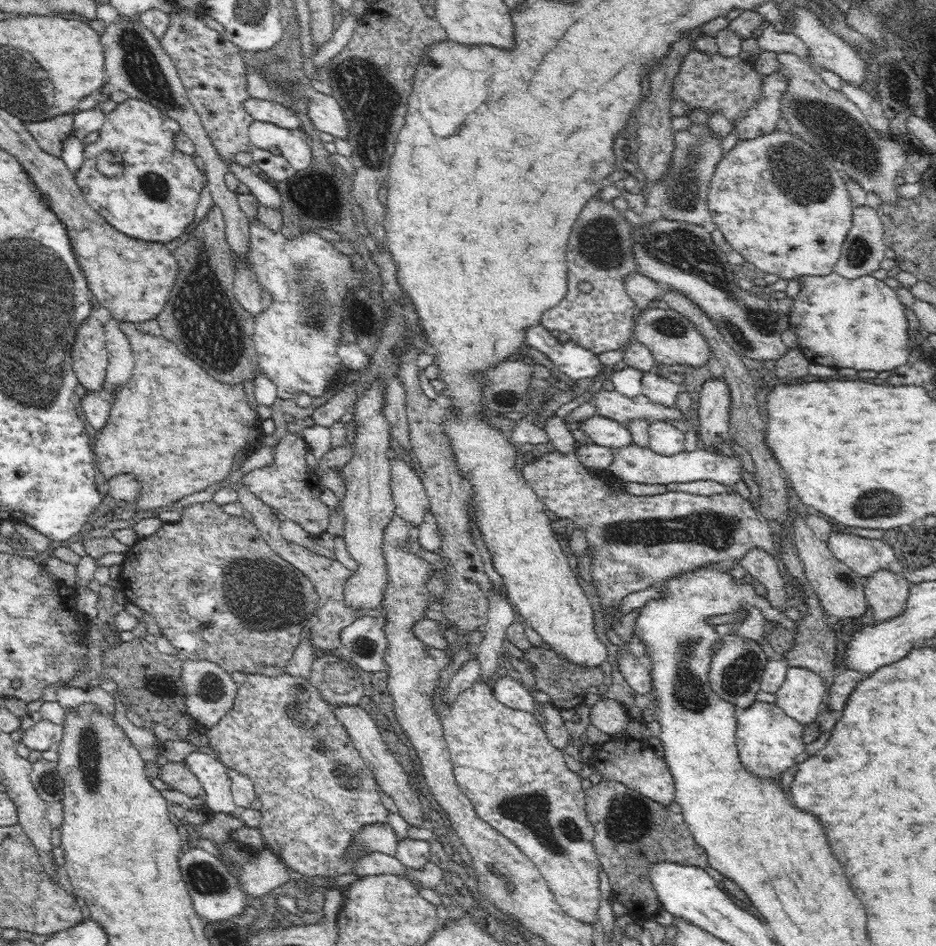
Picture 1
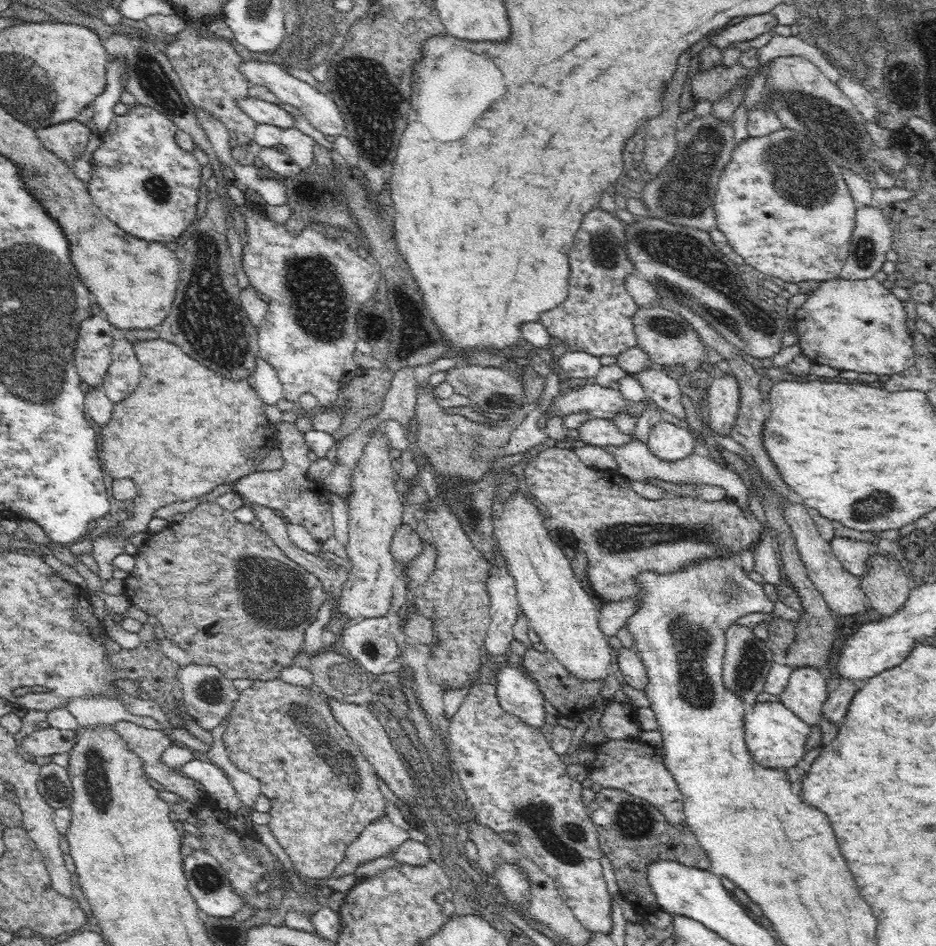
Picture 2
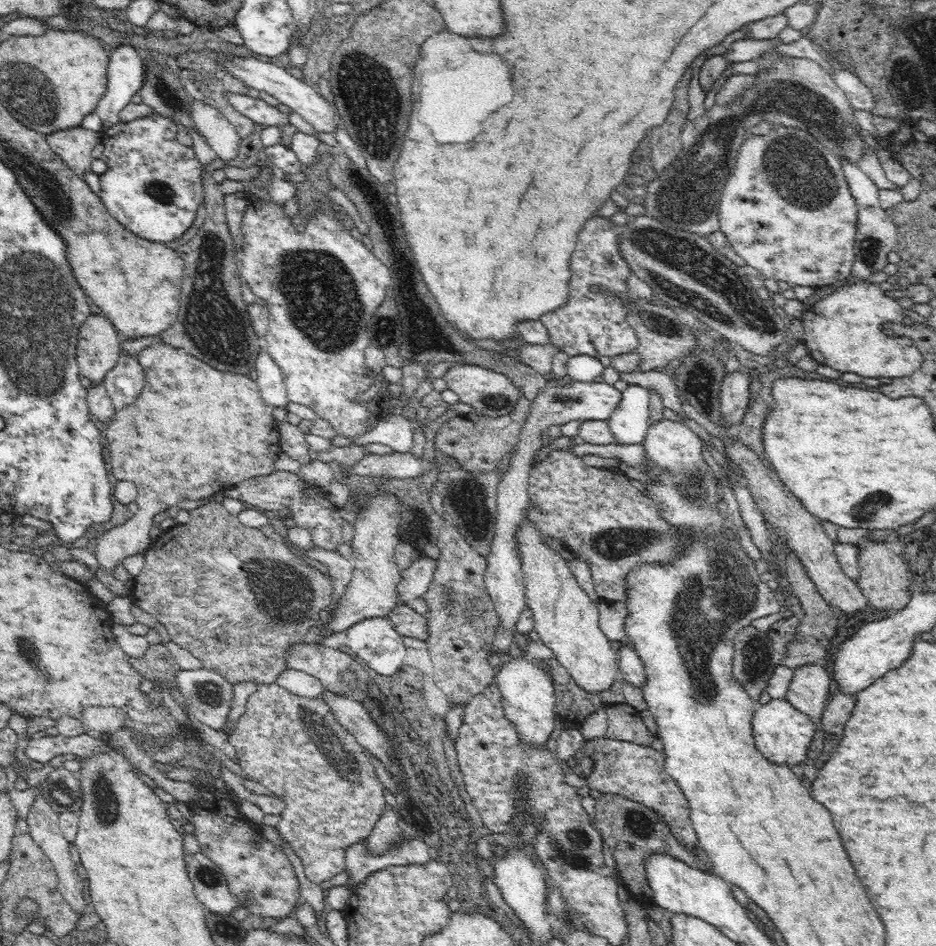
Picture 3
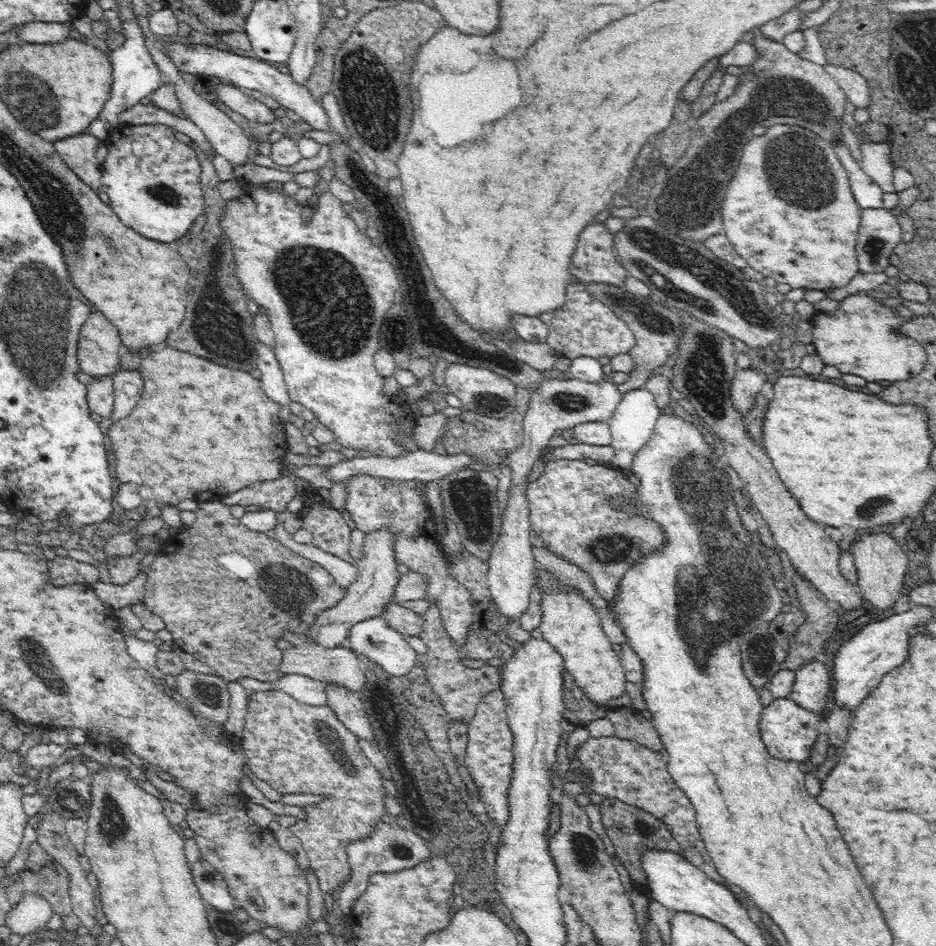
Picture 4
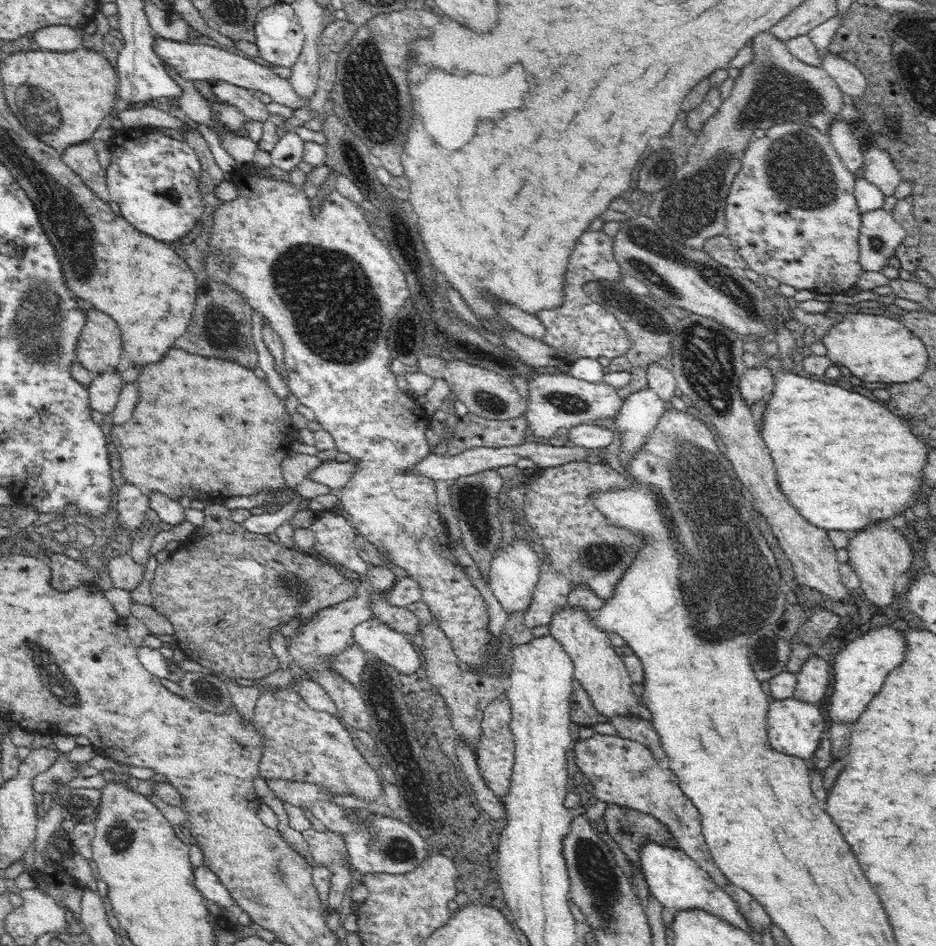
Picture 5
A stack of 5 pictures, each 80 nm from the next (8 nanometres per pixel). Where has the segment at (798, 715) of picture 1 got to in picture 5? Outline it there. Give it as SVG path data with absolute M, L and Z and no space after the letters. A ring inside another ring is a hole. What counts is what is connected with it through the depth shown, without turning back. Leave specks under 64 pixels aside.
M812 655L797 672L797 685L793 696L804 702L818 705L826 698L830 688L831 663L820 655Z

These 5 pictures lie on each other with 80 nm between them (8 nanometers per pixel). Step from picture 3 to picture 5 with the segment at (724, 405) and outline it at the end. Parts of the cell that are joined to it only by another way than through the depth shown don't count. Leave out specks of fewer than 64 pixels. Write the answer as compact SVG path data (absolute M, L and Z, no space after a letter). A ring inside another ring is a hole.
M766 366L748 368L740 377L740 396L750 405L762 400L766 394L773 394L774 389L775 375Z

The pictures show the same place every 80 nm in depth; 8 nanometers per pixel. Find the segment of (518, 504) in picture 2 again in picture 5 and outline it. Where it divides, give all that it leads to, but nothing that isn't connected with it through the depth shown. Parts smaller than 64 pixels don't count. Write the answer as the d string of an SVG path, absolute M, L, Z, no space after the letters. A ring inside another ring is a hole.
M566 608L560 614L552 615L550 635L559 641L574 661L575 678L590 695L591 701L600 714L608 717L608 720L614 717L636 717L651 722L651 712L639 701L640 696L634 694L635 683L624 661L616 653L609 635L598 629L592 616L580 608Z

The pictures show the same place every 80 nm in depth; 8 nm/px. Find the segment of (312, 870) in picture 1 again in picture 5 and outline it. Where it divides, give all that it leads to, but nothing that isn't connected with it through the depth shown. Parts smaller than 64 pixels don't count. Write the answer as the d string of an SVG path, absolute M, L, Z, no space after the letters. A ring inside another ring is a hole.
M292 688L262 693L255 704L252 725L263 737L263 755L259 759L259 772L267 779L310 782L334 794L349 794L342 805L351 824L357 826L374 814L383 814L382 777L356 750L344 724L330 712L314 710ZM312 829L301 833L309 844L308 848L314 864L326 866L333 872L331 891L326 900L326 906L329 910L340 912L352 878L344 864L347 855L344 836L329 829L326 829L325 832Z

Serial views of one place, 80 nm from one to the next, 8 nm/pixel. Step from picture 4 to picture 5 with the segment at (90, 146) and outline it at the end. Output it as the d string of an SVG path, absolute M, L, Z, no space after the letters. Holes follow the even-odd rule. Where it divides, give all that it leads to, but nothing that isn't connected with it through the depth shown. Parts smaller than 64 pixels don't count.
M90 141L78 143L65 150L63 161L82 179L94 194L104 202L111 200L106 182L106 169L104 169L96 156L96 151L90 146Z

